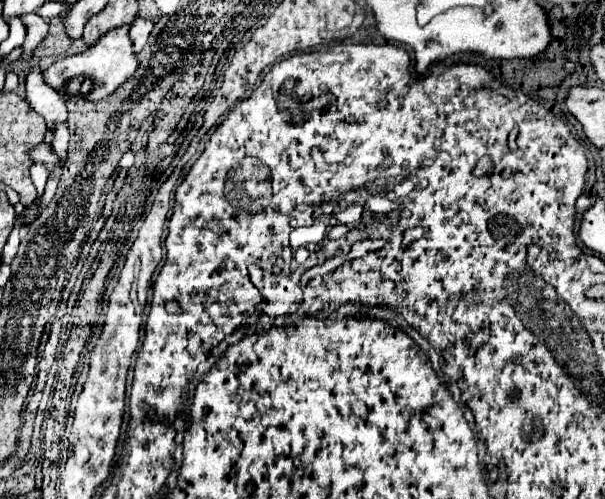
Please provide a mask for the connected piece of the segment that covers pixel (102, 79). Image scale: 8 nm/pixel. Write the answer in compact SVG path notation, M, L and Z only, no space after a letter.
M130 25L112 29L92 49L86 49L84 53L78 53L74 57L66 57L62 61L56 61L44 73L44 81L50 87L54 87L56 91L62 91L62 97L66 101L70 101L70 99L72 101L80 101L80 99L100 101L102 93L114 93L118 89L118 85L128 81L140 65L136 61L134 51L132 51L132 41L128 37L128 31L130 31Z

